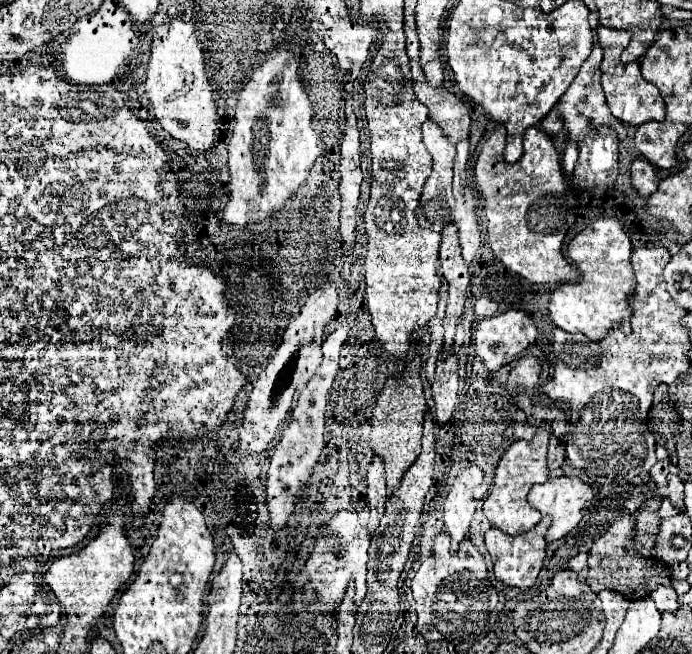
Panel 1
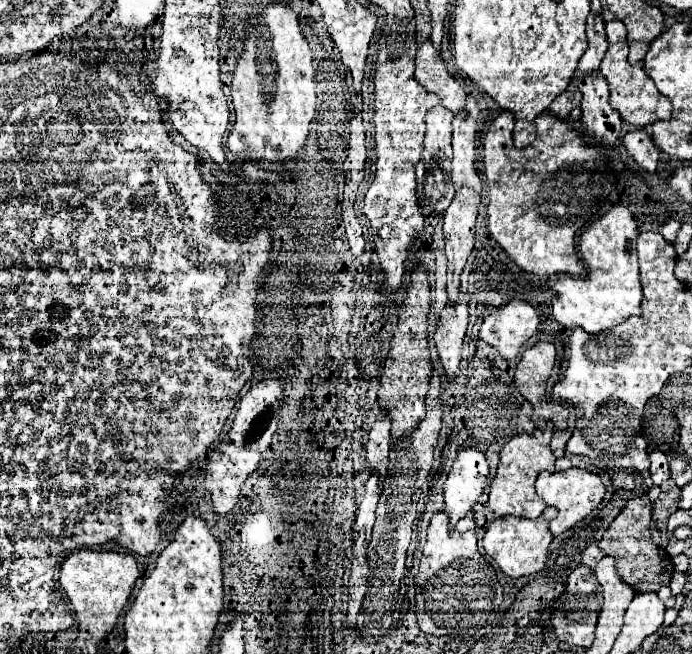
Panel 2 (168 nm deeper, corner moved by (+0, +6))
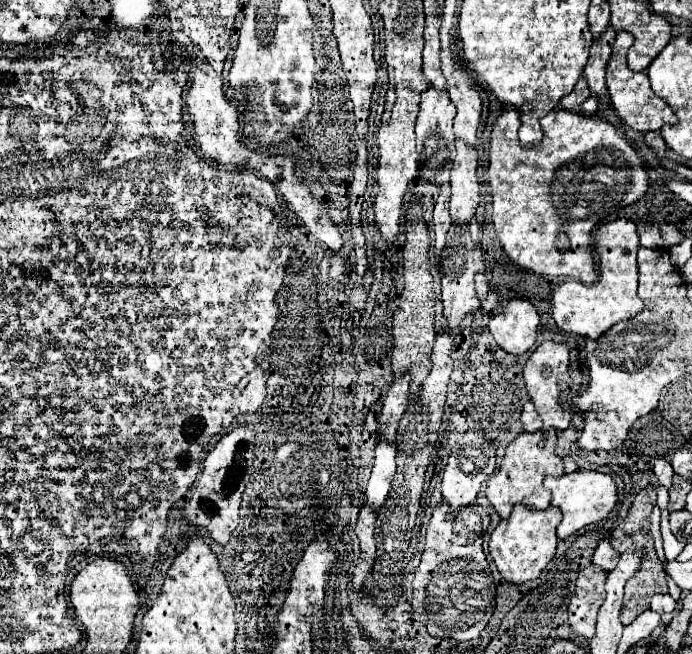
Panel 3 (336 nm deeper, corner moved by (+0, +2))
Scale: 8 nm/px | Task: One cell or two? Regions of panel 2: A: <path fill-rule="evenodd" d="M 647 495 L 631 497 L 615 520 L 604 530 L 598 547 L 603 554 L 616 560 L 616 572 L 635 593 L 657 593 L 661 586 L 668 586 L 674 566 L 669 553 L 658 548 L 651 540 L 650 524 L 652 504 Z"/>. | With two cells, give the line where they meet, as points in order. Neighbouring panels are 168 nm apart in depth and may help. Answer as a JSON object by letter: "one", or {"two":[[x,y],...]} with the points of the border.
{"A":"one"}

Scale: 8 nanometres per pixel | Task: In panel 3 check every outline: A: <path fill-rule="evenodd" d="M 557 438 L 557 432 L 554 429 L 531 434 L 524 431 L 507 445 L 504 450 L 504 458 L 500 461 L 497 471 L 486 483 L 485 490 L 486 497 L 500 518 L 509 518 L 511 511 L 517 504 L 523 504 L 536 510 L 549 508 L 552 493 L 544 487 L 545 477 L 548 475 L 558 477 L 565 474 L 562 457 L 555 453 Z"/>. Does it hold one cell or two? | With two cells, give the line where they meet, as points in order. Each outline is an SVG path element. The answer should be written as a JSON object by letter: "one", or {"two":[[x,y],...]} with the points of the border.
{"A":"one"}

